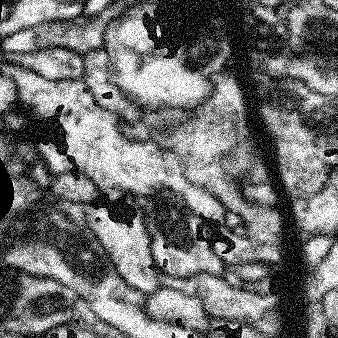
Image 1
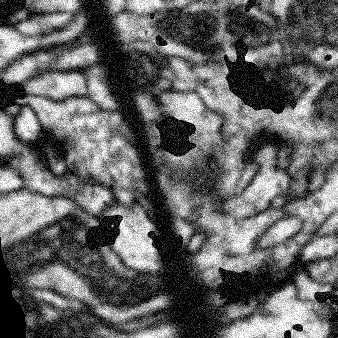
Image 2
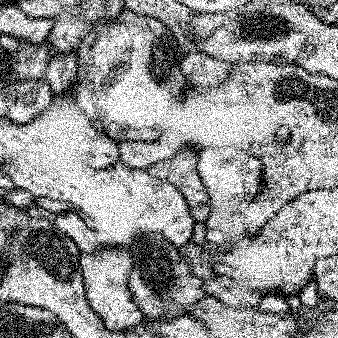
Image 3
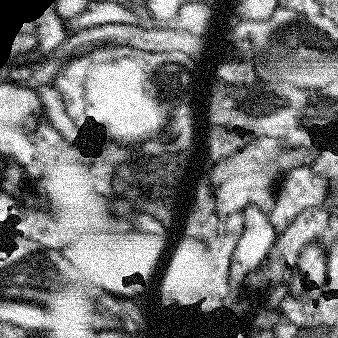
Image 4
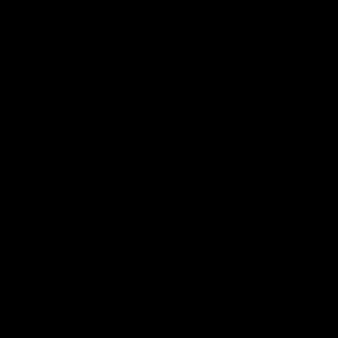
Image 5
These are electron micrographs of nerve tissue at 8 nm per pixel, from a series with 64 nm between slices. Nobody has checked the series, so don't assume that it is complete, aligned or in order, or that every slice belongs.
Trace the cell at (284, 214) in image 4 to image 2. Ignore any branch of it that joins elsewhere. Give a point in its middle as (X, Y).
(188, 167)

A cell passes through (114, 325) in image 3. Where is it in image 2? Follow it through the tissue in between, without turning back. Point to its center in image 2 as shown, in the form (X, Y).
(132, 233)

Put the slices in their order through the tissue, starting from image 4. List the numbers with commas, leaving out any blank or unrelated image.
4, 2, 1, 3

